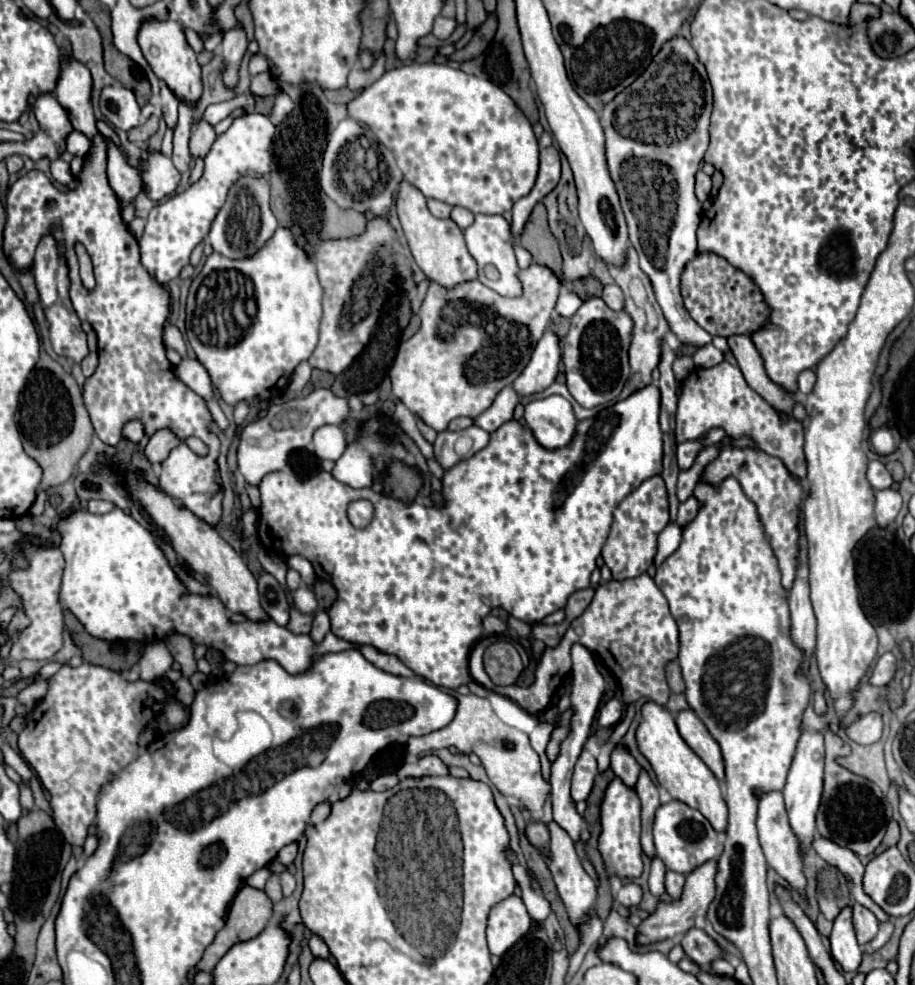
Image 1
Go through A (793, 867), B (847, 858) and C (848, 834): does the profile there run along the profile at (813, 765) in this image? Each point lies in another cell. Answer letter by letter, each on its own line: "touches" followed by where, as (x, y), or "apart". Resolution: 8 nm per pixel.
A: touches (790, 824)
B: touches (813, 839)
C: touches (823, 782)

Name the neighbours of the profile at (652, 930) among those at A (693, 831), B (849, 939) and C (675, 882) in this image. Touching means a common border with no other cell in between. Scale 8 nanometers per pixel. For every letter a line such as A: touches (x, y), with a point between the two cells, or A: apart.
A: touches (699, 866)
B: apart
C: touches (681, 891)

